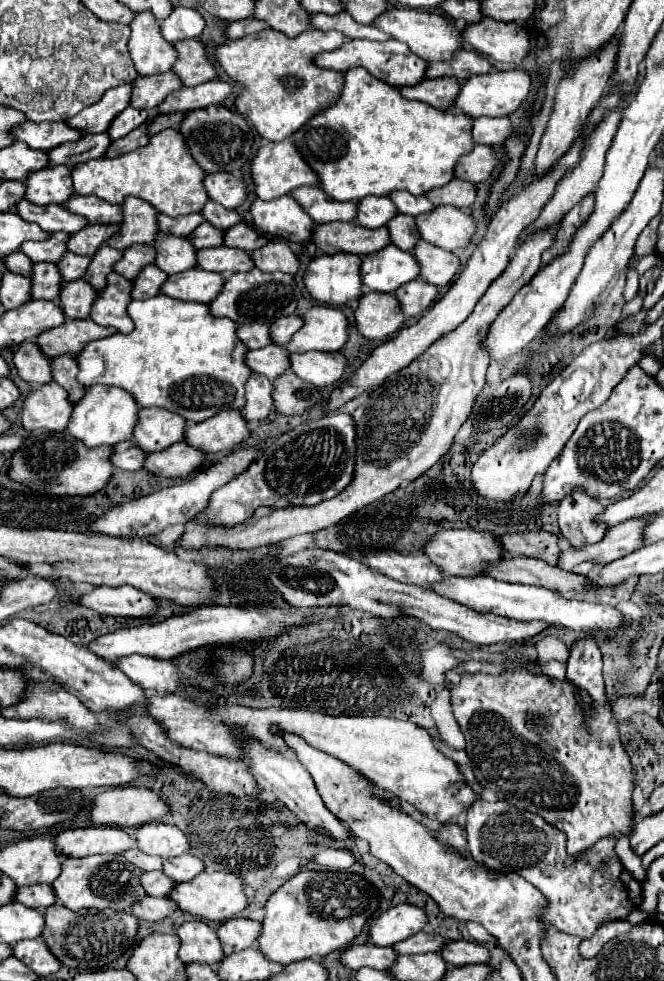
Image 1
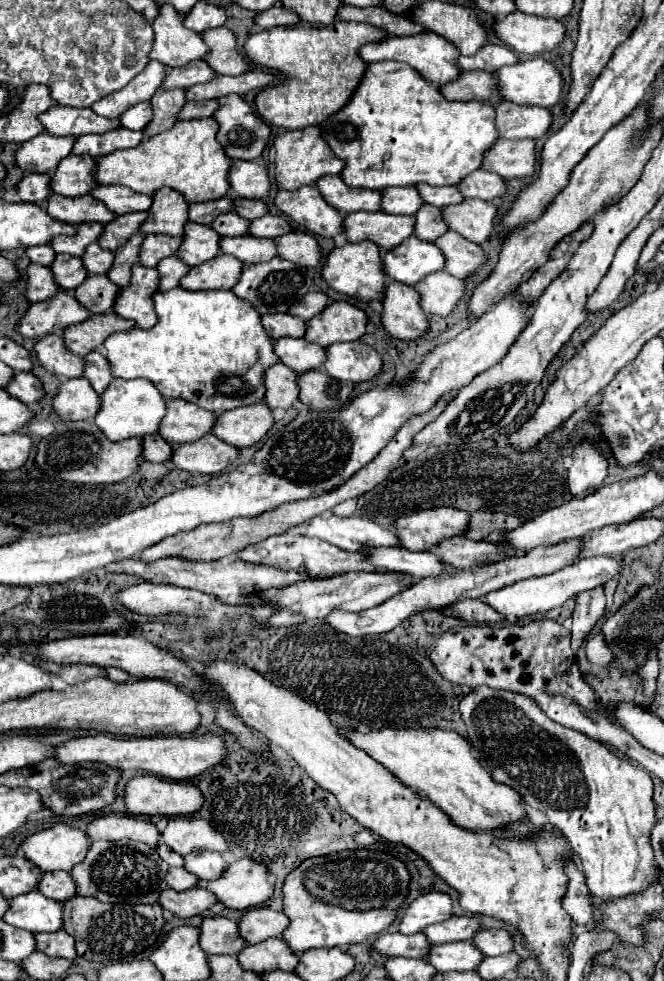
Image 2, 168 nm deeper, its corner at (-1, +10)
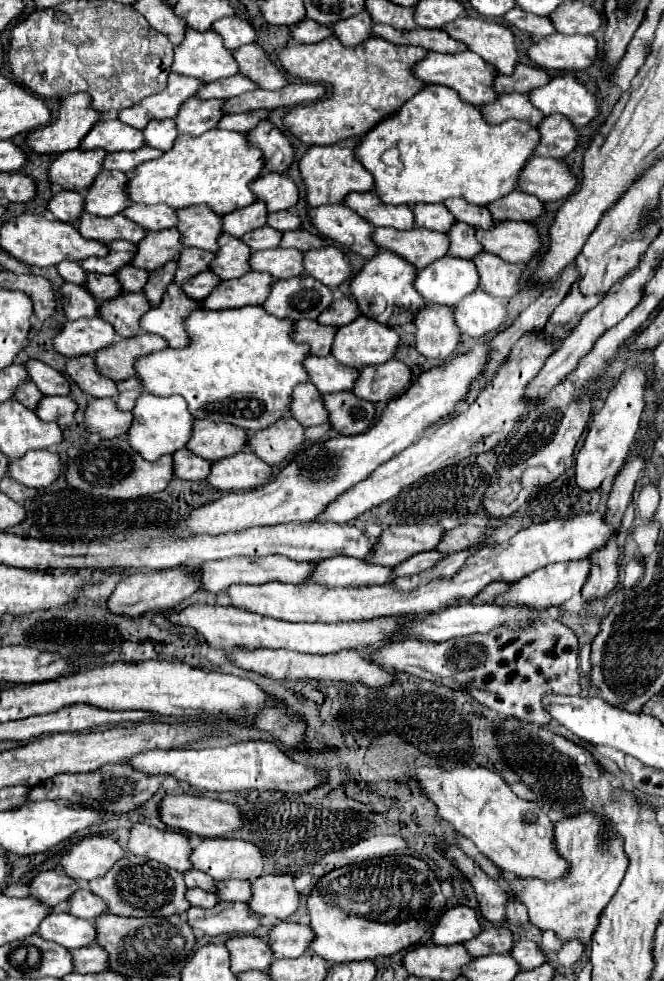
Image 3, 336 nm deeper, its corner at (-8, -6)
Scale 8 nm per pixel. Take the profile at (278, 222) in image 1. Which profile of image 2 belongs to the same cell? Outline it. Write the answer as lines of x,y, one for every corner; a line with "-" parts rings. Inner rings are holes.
303,186
293,192
279,190
275,204
311,234
333,238
343,232
343,214
329,206
315,186

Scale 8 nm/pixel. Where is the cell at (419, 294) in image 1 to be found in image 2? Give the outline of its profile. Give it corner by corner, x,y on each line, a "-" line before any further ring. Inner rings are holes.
441,270
427,276
421,284
415,284
415,290
419,290
421,304
427,314
449,316
465,296
465,282

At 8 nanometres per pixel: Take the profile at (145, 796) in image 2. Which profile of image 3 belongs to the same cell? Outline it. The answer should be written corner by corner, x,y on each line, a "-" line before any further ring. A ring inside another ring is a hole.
178,794
178,796
164,796
158,806
160,820
168,828
176,828
188,834
198,834
200,838
218,838
226,836
242,826
242,818
238,814
238,808
234,804
222,802
222,800
212,800
212,798
198,798
198,796
188,796
188,794

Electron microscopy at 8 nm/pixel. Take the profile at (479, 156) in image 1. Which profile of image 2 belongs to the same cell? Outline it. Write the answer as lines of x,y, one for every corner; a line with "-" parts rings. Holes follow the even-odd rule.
501,138
499,142
495,142
495,148
491,148
487,152
483,168
503,176
505,180
509,180
509,178
525,178
525,176
535,174
535,160
537,160
537,156
535,156
535,140
507,140
507,138

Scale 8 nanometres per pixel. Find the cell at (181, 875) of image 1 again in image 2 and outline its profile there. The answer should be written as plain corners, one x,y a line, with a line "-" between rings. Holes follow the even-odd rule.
191,852
191,856
185,856
185,868
201,880
215,880
223,876
229,862
219,852

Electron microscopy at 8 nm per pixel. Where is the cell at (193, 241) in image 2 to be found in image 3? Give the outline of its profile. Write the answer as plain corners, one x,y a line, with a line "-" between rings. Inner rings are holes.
222,234
218,238
218,252
210,262
208,270
214,272
220,280
240,278
244,272
250,270
248,256
250,248
246,248
246,244
240,244
240,240
234,236

